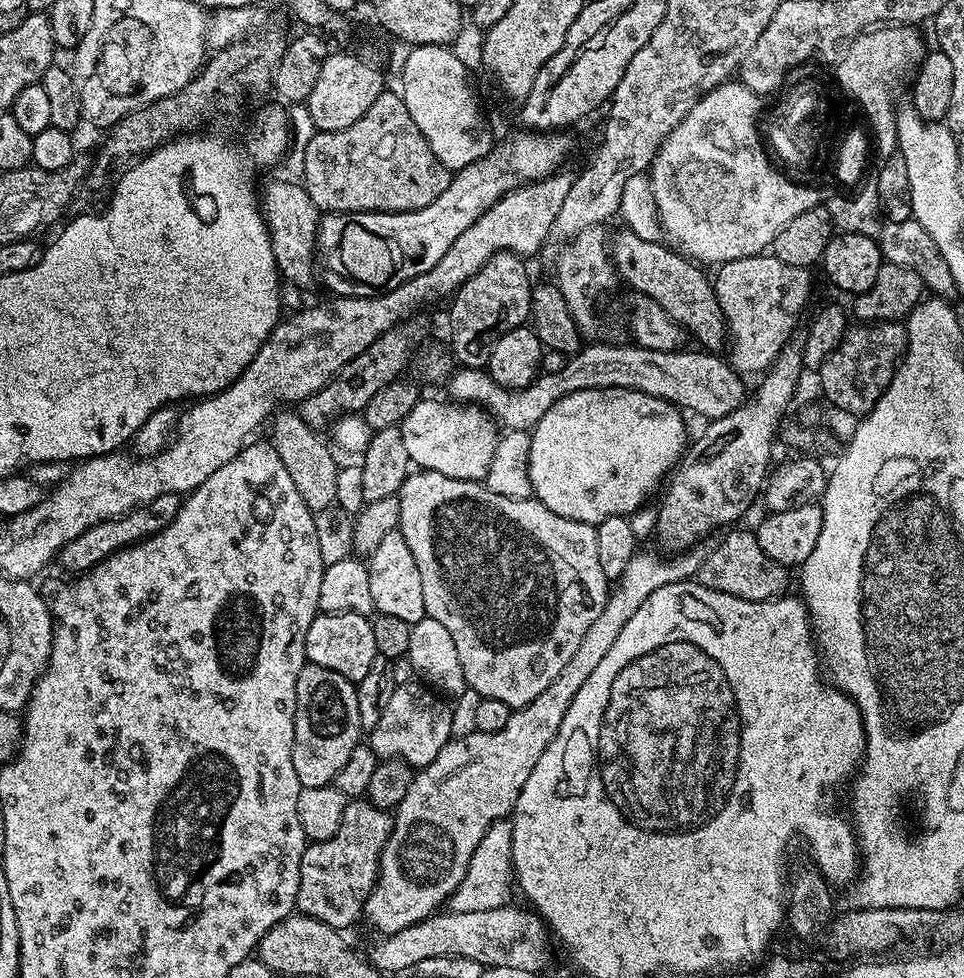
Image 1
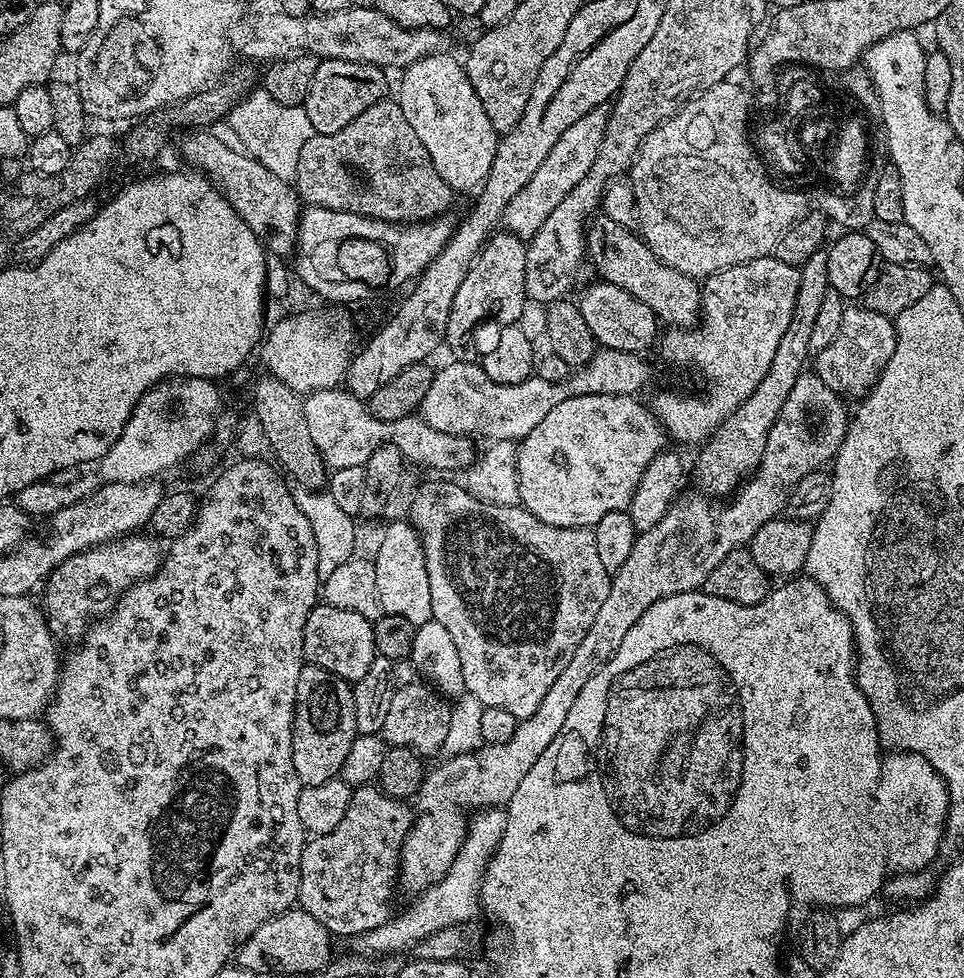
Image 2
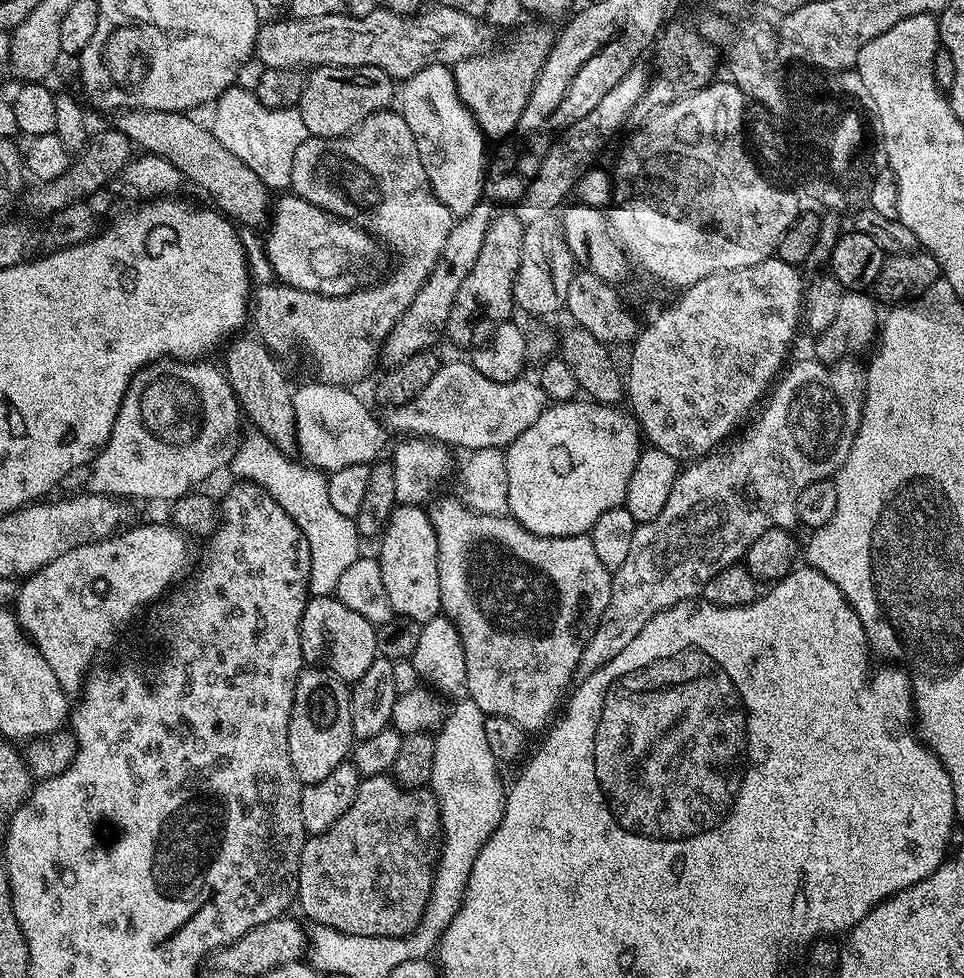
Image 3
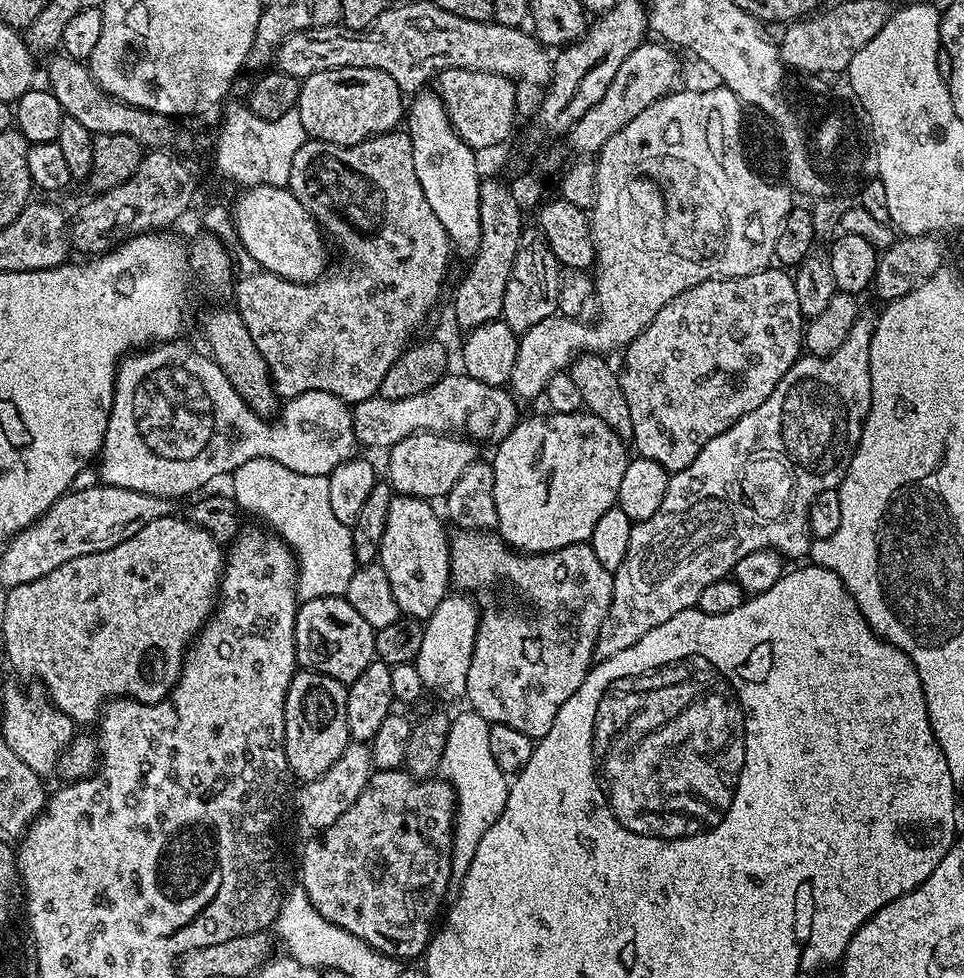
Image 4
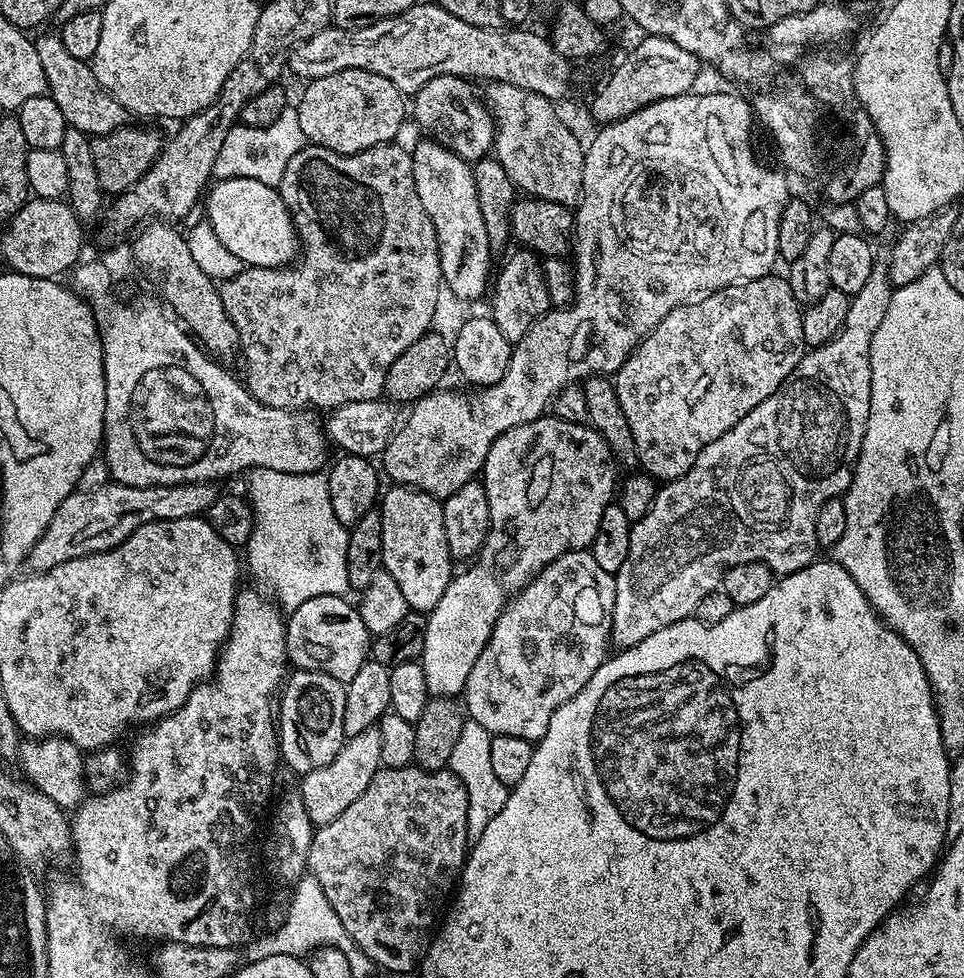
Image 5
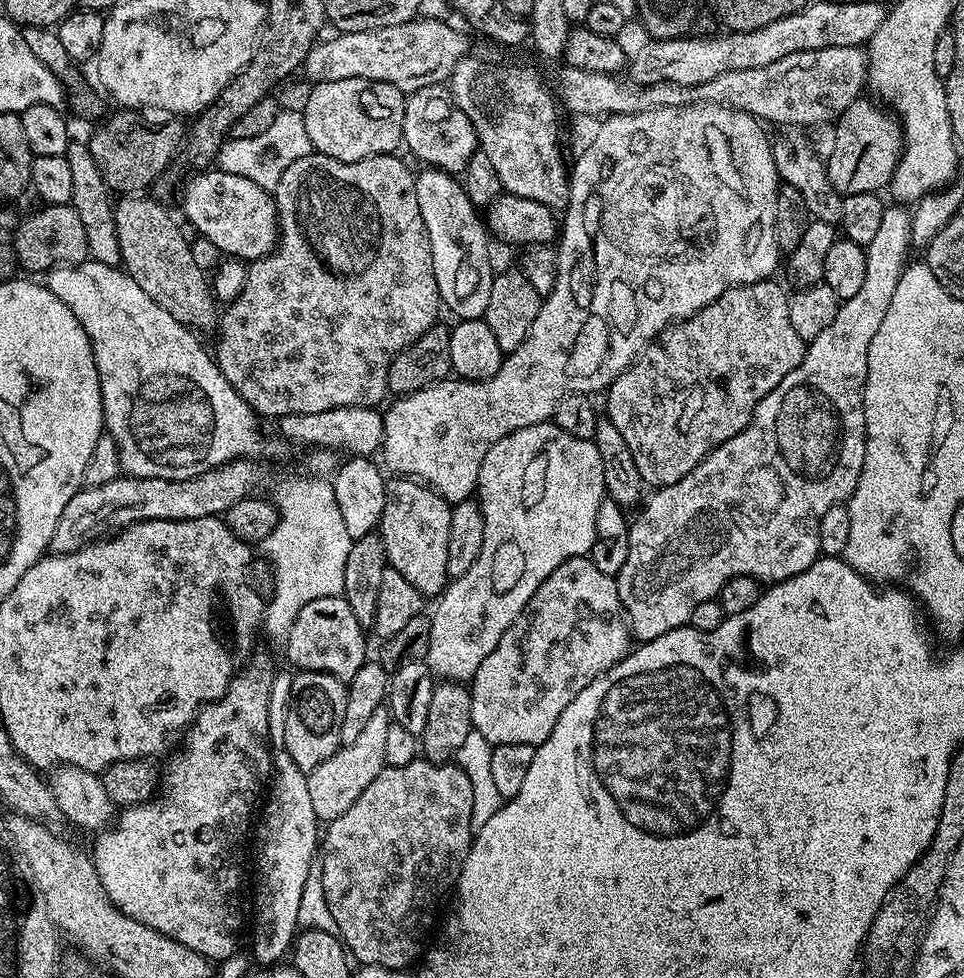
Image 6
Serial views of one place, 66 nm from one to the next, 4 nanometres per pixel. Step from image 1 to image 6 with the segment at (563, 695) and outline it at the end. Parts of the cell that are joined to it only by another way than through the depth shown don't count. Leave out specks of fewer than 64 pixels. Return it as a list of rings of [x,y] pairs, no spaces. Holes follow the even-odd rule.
[[[904,206],[885,207],[882,223],[864,250],[866,254],[866,282],[862,282],[858,294],[854,294],[854,298],[841,303],[838,314],[834,316],[834,322],[830,322],[830,326],[826,326],[826,330],[822,330],[822,334],[818,334],[818,338],[811,340],[805,347],[802,362],[798,366],[794,366],[794,370],[790,370],[790,374],[786,374],[786,378],[782,378],[782,382],[778,386],[774,386],[774,390],[770,390],[770,394],[766,394],[766,398],[762,398],[762,402],[758,402],[751,422],[742,431],[734,434],[734,438],[718,445],[702,462],[698,462],[698,466],[694,466],[694,470],[690,470],[690,474],[686,474],[686,478],[665,488],[655,489],[651,493],[653,496],[650,498],[648,496],[643,507],[635,513],[635,515],[637,514],[636,520],[634,516],[628,526],[630,554],[626,554],[626,566],[622,566],[622,570],[614,579],[618,586],[620,601],[624,607],[624,615],[628,617],[628,627],[631,628],[632,635],[637,641],[653,640],[670,630],[685,627],[690,614],[694,614],[694,606],[707,600],[717,599],[722,586],[726,586],[726,582],[730,582],[730,578],[754,576],[761,582],[785,580],[794,574],[802,574],[802,570],[809,568],[821,555],[818,526],[822,526],[822,518],[825,516],[826,510],[830,510],[830,506],[835,504],[844,504],[850,499],[858,486],[858,478],[862,474],[864,455],[866,454],[864,383],[868,377],[870,342],[874,342],[874,334],[878,334],[878,326],[882,326],[883,320],[886,319],[886,310],[890,307],[890,302],[894,302],[894,290],[898,290],[898,282],[910,260],[908,248],[912,247],[911,211]]]

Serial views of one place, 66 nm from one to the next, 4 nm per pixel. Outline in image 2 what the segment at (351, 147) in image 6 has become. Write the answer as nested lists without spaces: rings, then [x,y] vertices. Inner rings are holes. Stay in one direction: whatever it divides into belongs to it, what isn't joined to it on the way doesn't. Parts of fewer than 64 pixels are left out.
[[[320,60],[314,70],[314,82],[306,94],[303,107],[310,118],[315,135],[334,134],[342,126],[350,126],[362,110],[374,106],[374,102],[385,99],[388,80],[385,69],[374,64],[359,64],[349,60]]]

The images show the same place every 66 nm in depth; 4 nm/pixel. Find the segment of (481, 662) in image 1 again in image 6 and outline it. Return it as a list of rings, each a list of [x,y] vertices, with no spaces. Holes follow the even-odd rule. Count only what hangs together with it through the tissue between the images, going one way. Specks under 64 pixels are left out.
[[[575,556],[562,562],[558,566],[558,570],[554,570],[554,574],[550,574],[550,578],[546,578],[546,582],[542,582],[542,586],[538,586],[534,598],[524,609],[523,614],[509,626],[506,634],[502,634],[498,646],[494,646],[494,650],[482,661],[482,666],[478,666],[478,670],[473,674],[470,681],[470,718],[473,729],[478,734],[482,734],[482,738],[486,738],[494,746],[498,744],[531,744],[535,746],[546,742],[546,738],[550,738],[550,732],[554,730],[554,724],[558,722],[562,710],[566,710],[566,706],[570,706],[570,702],[574,702],[574,698],[578,698],[578,694],[582,694],[582,690],[586,690],[586,686],[590,686],[590,682],[594,682],[594,678],[606,674],[606,670],[610,670],[619,660],[624,659],[633,644],[634,637],[631,628],[628,627],[628,617],[624,615],[624,607],[620,601],[615,579],[602,574],[602,570],[598,570],[598,566],[594,566],[594,562],[588,556]]]

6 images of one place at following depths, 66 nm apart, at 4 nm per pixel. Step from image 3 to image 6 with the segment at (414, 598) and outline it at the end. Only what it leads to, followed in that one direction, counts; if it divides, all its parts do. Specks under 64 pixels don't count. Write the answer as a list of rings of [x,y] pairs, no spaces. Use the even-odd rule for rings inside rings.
[[[392,478],[384,485],[384,505],[378,533],[385,544],[388,563],[425,598],[439,597],[450,583],[446,550],[450,546],[451,513],[448,501],[418,480]]]

